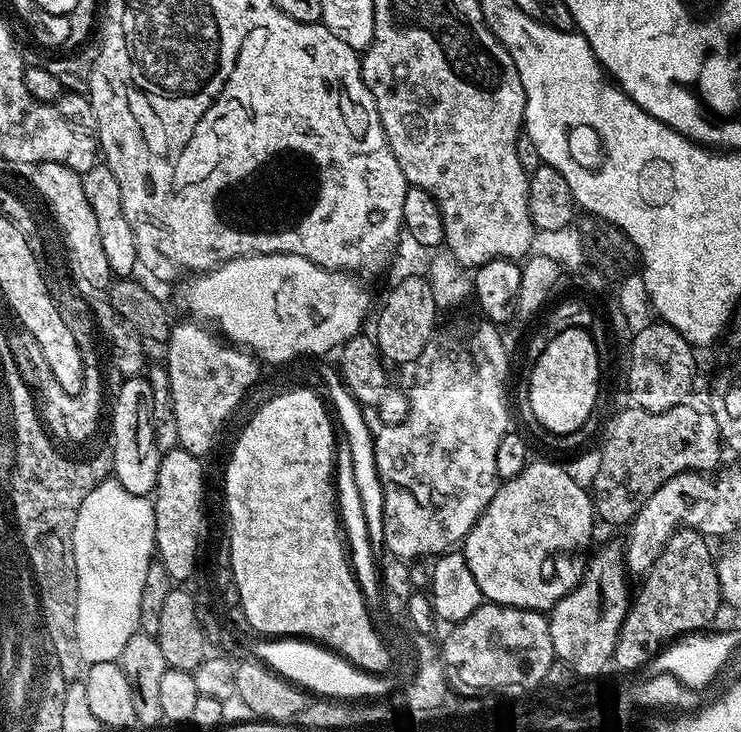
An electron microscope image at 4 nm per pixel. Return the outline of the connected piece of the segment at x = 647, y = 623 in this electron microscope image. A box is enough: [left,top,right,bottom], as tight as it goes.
[612,528,722,673]

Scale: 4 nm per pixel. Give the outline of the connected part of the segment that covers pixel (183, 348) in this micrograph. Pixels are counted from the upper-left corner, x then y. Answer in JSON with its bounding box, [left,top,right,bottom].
[166,323,261,458]

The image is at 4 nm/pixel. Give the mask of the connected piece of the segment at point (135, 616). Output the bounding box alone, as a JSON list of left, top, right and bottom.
[74,478,156,665]

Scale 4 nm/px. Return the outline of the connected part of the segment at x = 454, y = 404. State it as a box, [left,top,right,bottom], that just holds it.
[374,319,510,562]

